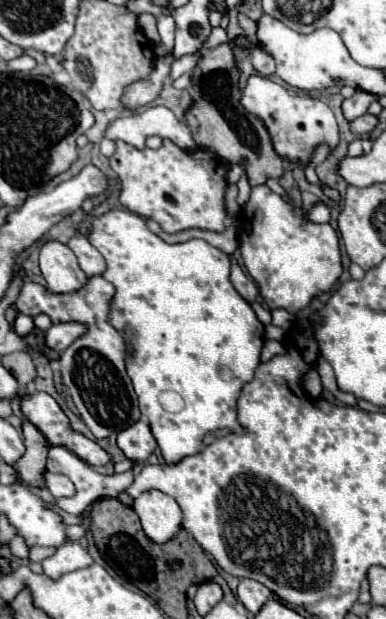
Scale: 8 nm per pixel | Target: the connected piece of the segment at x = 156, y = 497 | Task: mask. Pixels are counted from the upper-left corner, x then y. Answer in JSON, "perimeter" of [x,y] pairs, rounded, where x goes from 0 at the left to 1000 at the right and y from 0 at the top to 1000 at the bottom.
{"perimeter":[[[417,793],[365,796],[350,806],[345,822],[365,838],[376,864],[407,880],[443,874],[469,855],[469,819],[448,803]]]}

